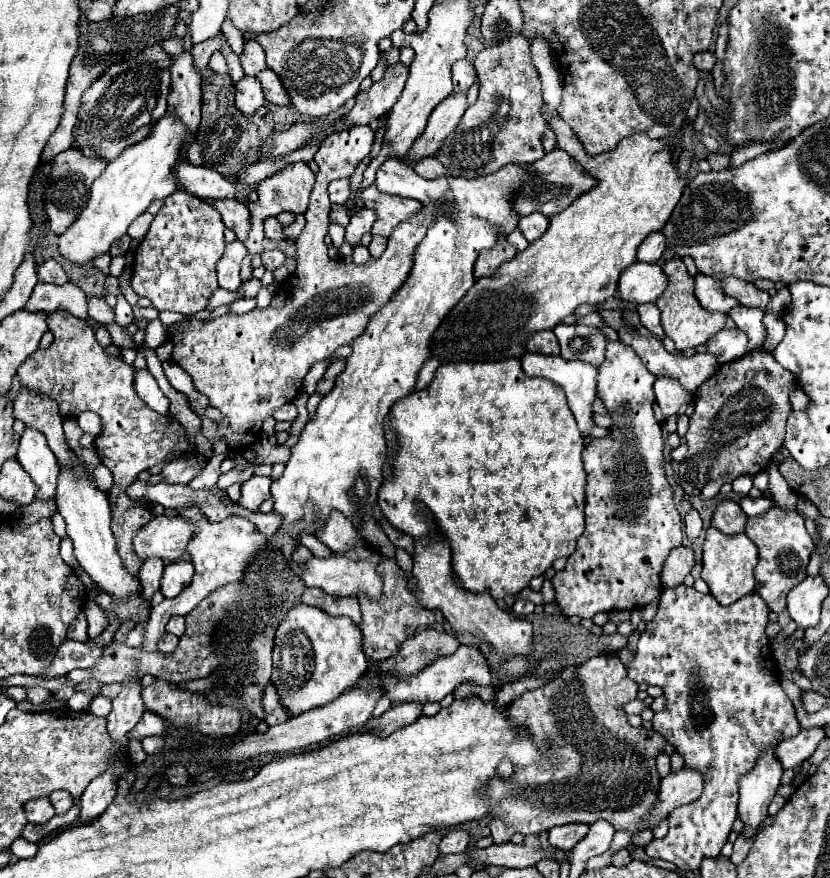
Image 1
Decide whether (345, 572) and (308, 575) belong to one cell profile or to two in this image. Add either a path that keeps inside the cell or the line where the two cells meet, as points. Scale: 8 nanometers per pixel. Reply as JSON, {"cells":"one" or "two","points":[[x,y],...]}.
{"cells":"one","points":[[327,570]]}

